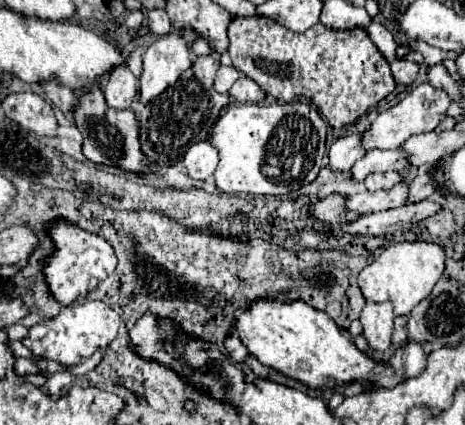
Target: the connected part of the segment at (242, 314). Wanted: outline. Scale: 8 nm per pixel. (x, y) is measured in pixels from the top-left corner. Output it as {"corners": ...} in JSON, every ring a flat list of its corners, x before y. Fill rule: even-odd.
{"corners":[[274,297,252,299,246,307,240,307,234,313,234,329,238,331,240,341,246,345,246,349,262,365,274,367,282,375,302,381,304,385,308,385,312,389,328,389,328,387,336,387,336,385,342,385,348,381,372,383,370,387,394,387,394,385,398,385,398,381,404,381,406,377,416,377,418,373,422,373,426,369,426,353,424,353,422,345,416,341,408,341,404,347,396,349,396,353,392,355,392,359,388,363,376,363,376,361,368,359,362,351,356,349,352,339,342,335,340,327,324,311,314,309,312,305,308,305,302,299,296,299,296,301,278,301]]}

